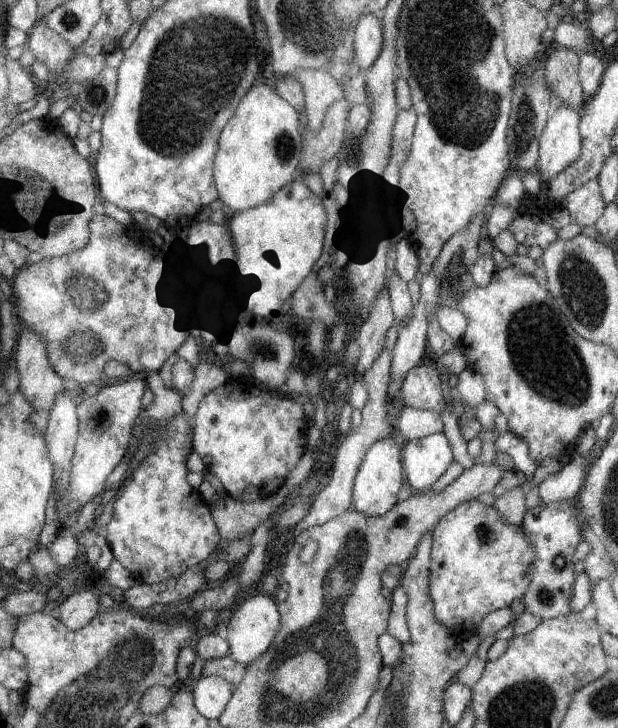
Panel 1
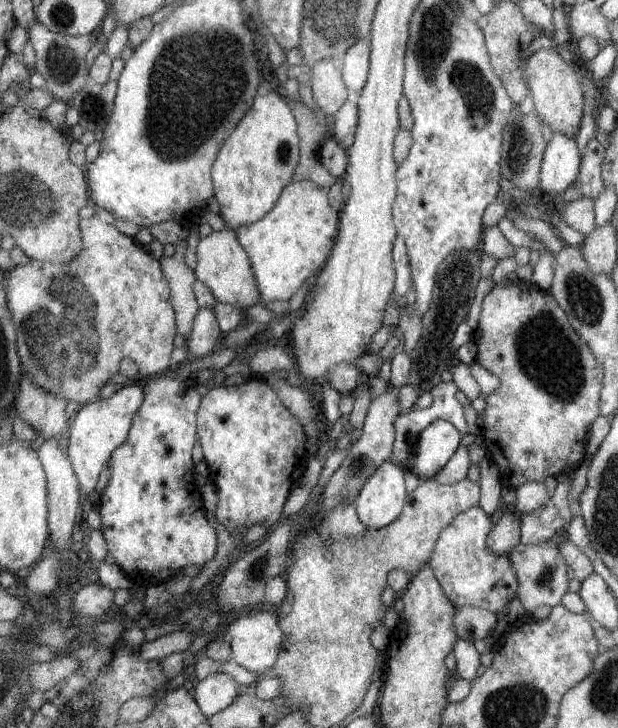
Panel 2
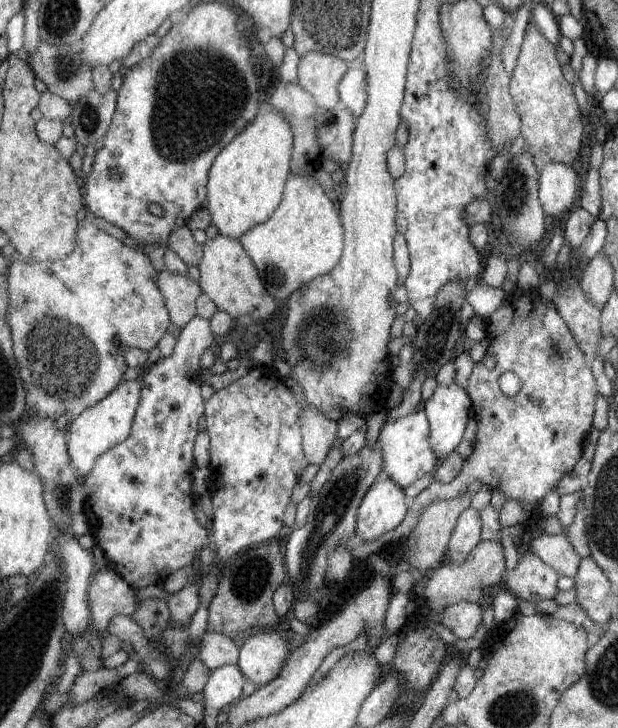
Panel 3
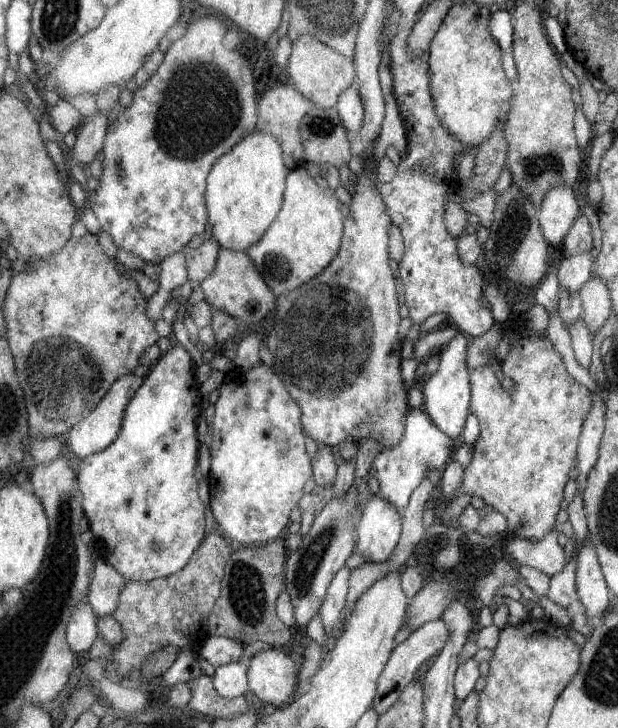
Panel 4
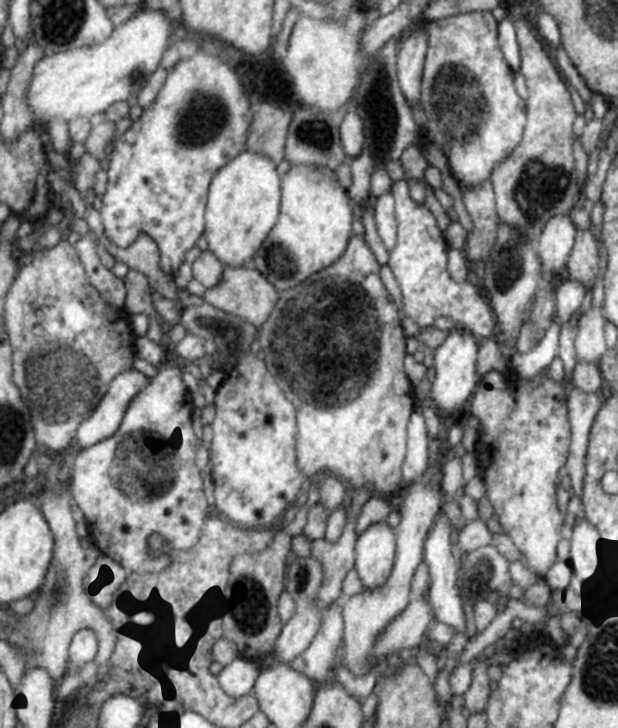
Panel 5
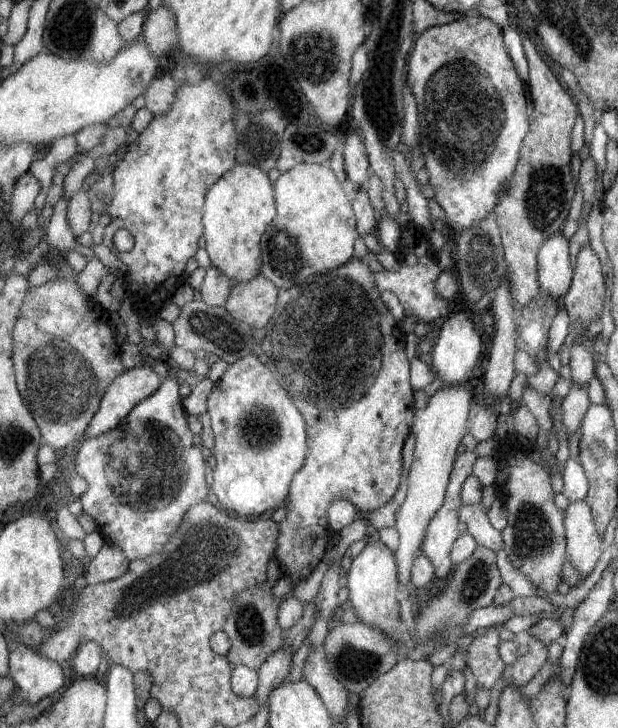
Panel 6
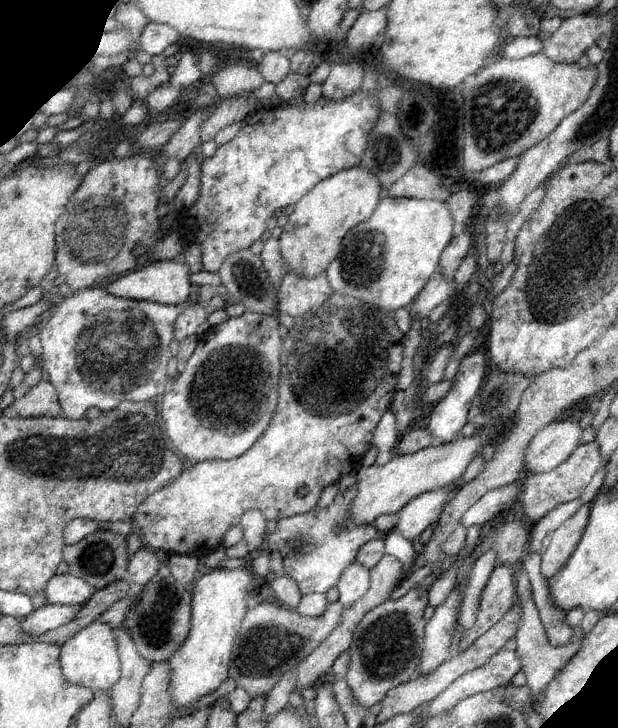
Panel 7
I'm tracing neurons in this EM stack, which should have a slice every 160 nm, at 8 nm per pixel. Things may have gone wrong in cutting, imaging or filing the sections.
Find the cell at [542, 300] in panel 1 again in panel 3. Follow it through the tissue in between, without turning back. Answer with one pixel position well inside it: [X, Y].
[525, 443]

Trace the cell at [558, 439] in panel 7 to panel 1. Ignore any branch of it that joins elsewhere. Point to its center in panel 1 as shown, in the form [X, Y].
[561, 139]

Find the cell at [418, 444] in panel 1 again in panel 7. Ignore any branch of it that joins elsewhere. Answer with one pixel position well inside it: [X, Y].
[452, 414]

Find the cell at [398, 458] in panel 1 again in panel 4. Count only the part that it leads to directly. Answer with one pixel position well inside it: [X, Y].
[379, 532]

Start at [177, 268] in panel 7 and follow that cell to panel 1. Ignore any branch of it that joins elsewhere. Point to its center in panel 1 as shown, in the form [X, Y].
[106, 421]

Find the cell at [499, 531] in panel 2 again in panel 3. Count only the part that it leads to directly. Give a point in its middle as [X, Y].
[452, 583]

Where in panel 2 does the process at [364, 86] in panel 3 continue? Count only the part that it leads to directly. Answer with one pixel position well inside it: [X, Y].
[357, 66]

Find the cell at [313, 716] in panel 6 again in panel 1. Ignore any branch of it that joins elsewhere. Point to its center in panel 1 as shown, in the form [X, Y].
[253, 629]

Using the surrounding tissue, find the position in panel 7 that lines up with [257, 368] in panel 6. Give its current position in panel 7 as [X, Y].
[265, 337]

